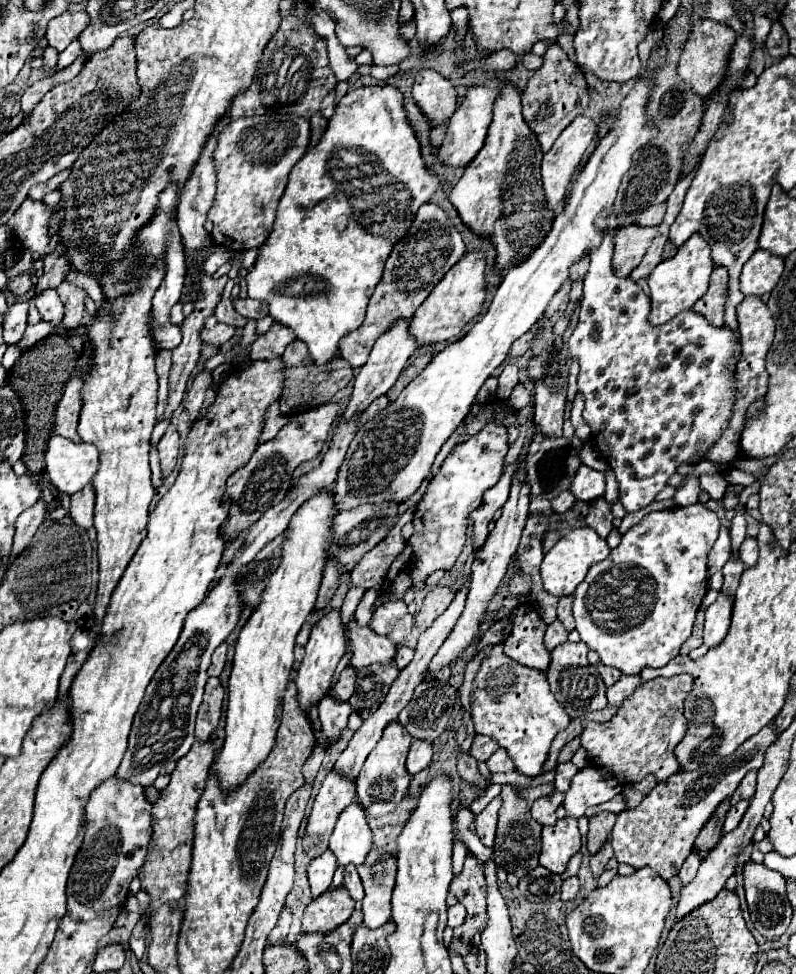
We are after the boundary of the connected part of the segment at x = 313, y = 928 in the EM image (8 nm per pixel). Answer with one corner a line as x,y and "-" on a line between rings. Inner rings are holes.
345,888
329,890
307,906
303,914
303,932
329,934
353,914
353,908
355,902

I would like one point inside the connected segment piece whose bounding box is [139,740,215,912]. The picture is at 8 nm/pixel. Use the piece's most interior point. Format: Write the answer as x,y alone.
164,875

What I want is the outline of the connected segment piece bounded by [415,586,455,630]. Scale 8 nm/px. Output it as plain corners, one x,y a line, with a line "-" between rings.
435,586
429,590
429,594
425,596
423,604
421,604
421,610
415,614
415,622
421,630
429,628
431,622
441,616
449,602
455,598
455,590
453,588
447,588
447,586

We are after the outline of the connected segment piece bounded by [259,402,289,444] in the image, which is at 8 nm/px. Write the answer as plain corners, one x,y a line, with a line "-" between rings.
273,402
273,406
269,408
269,412
265,414
265,426
263,426
263,430
261,430
261,440
259,440
259,444
273,440
273,438
277,436
277,432
279,432
287,422
289,422
289,418
283,416
283,414
279,412
279,404

